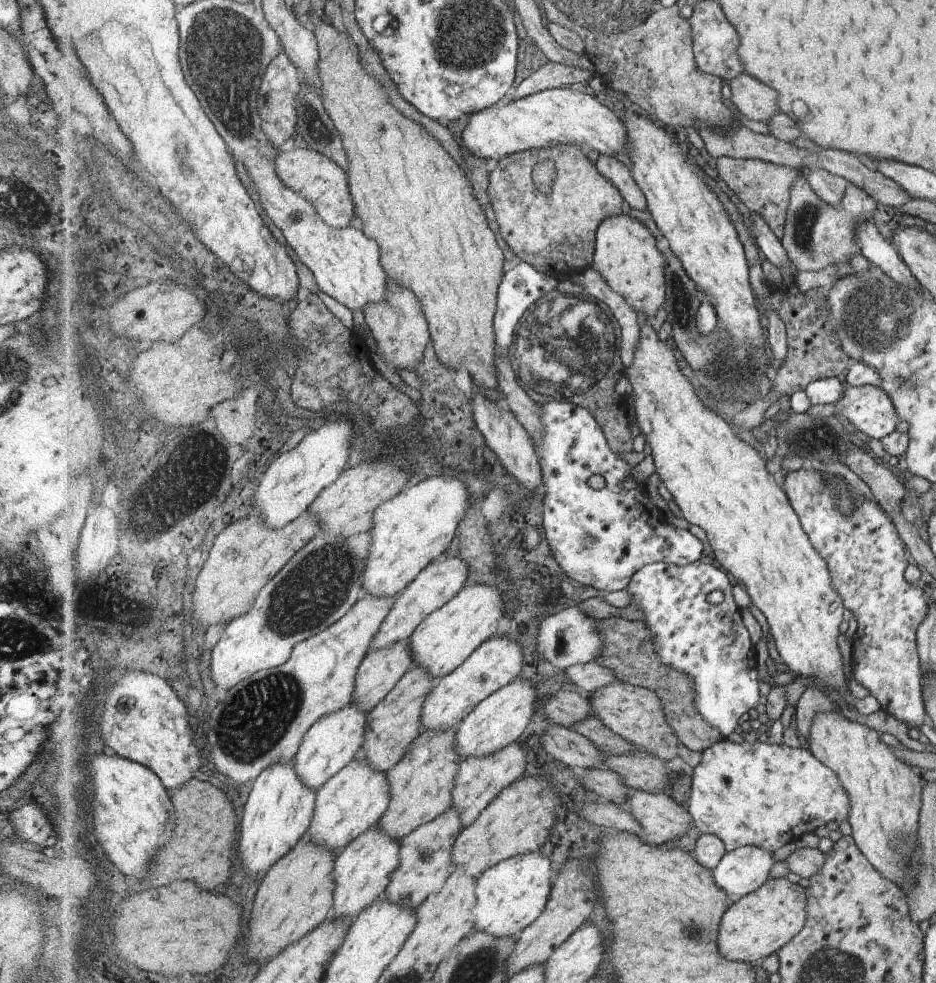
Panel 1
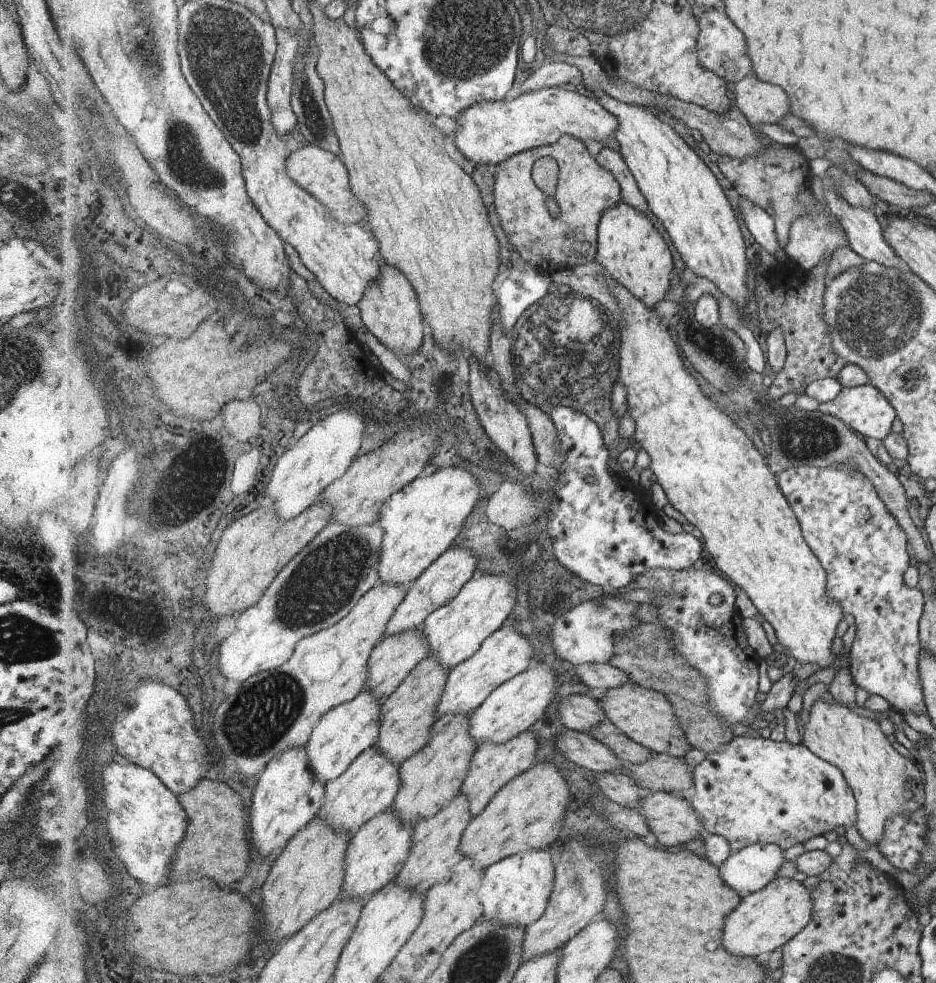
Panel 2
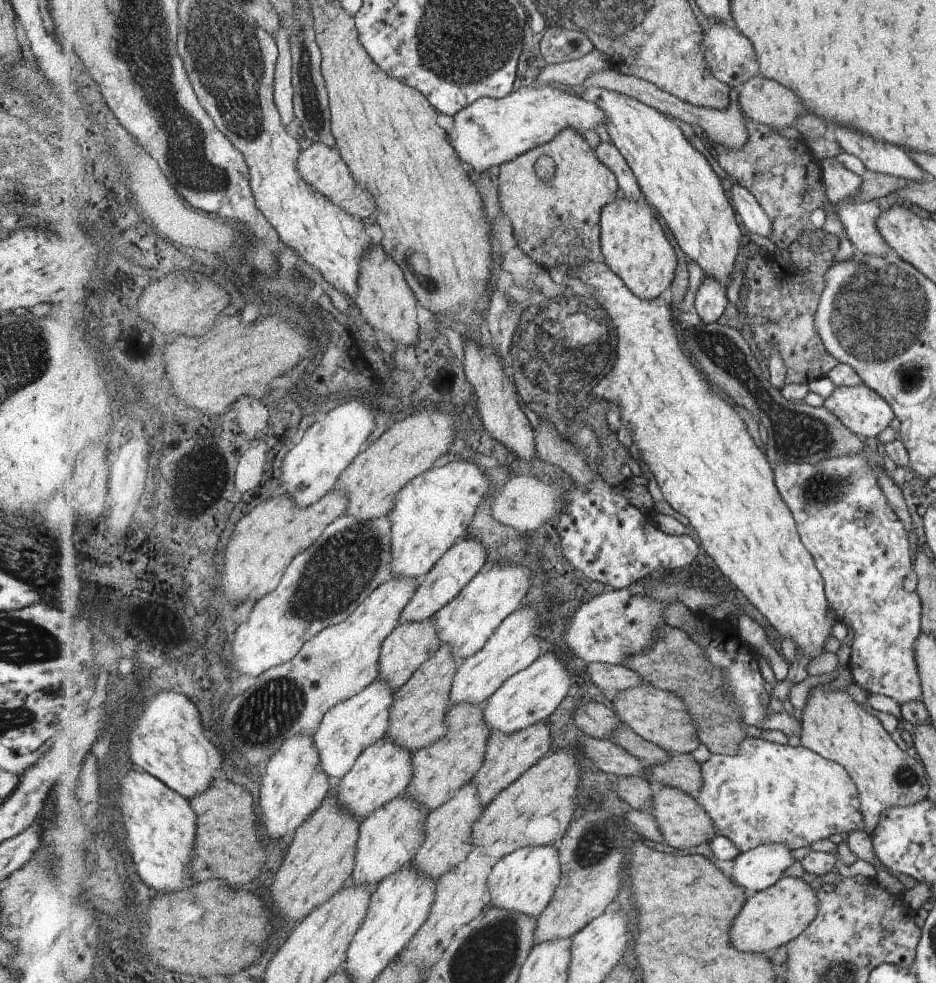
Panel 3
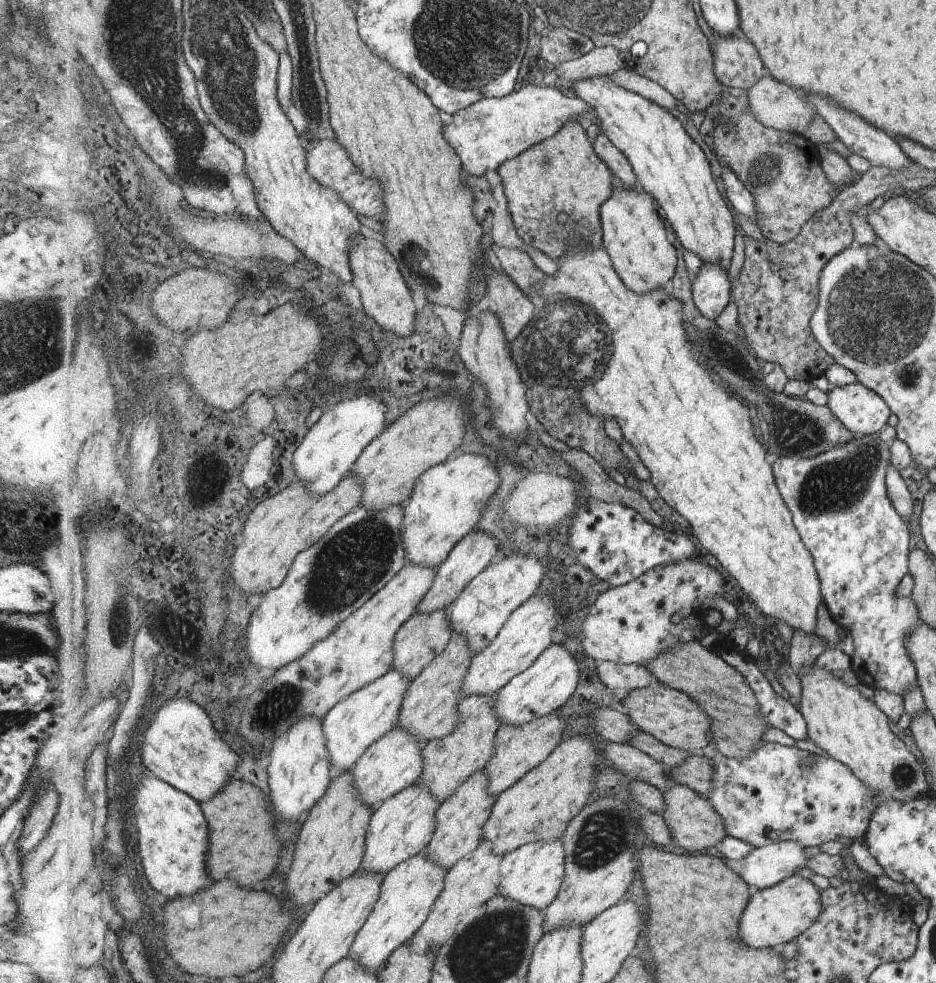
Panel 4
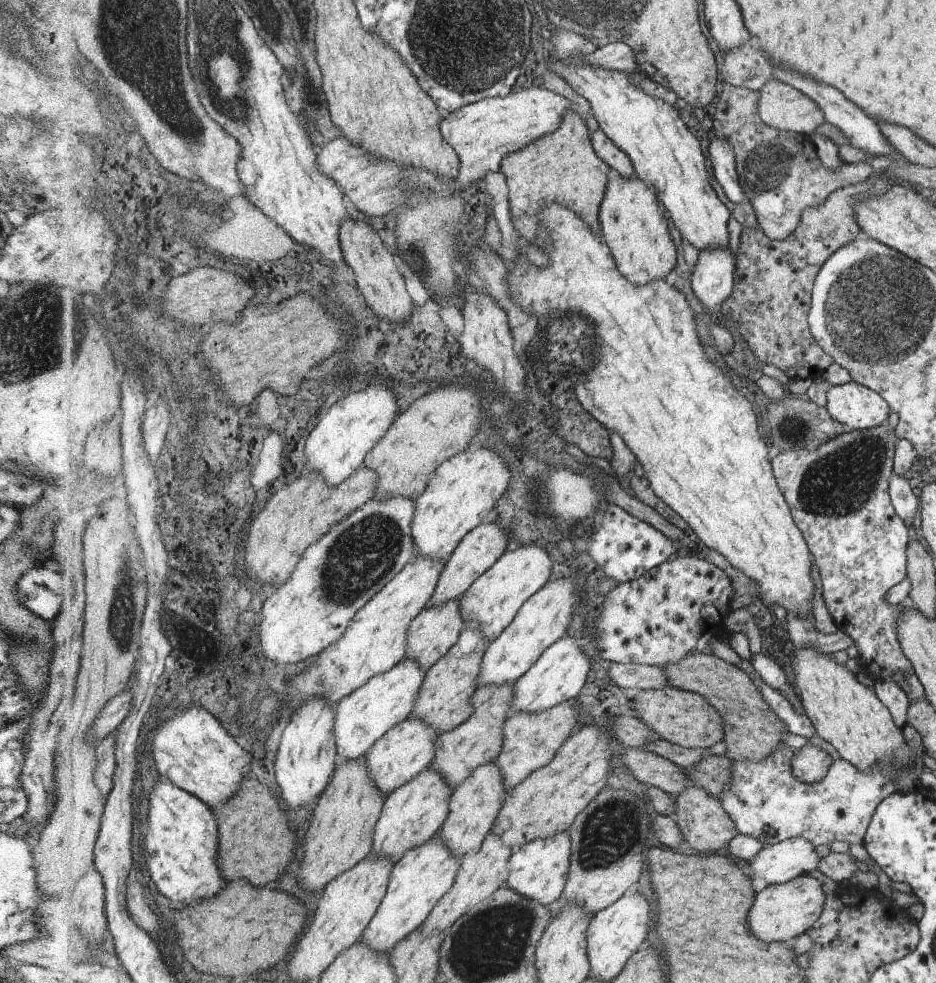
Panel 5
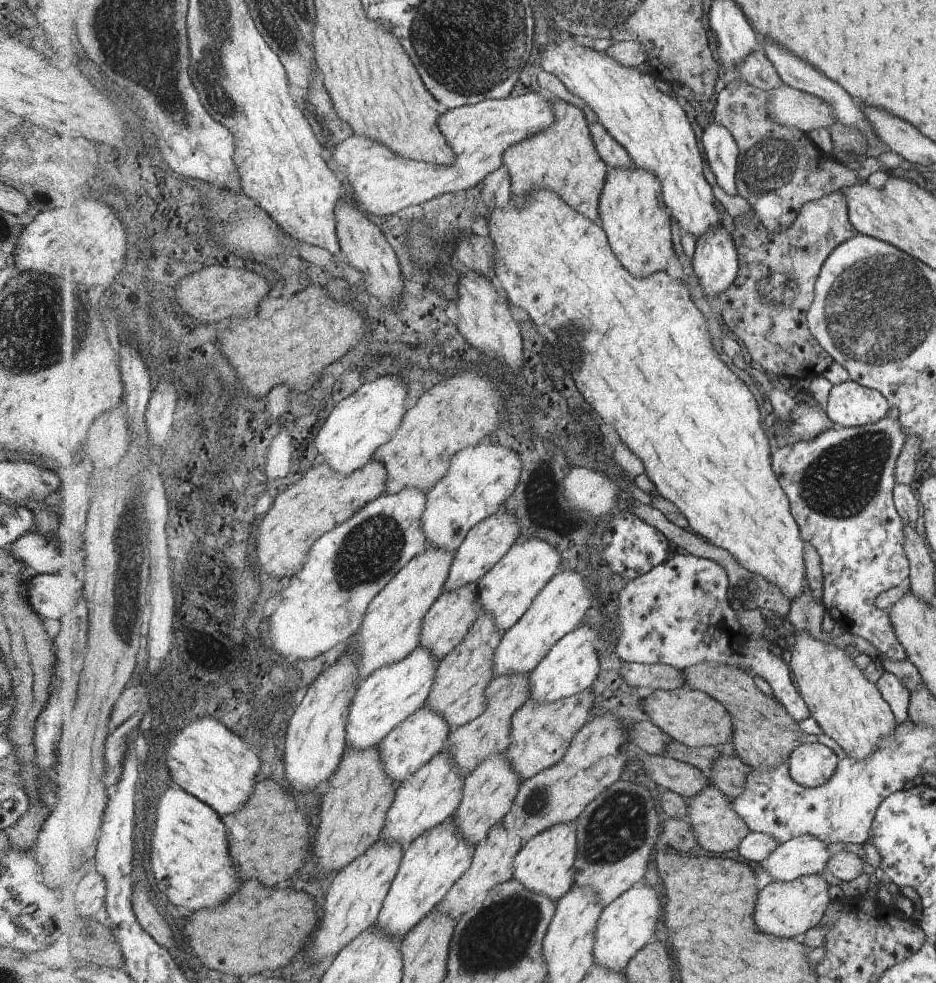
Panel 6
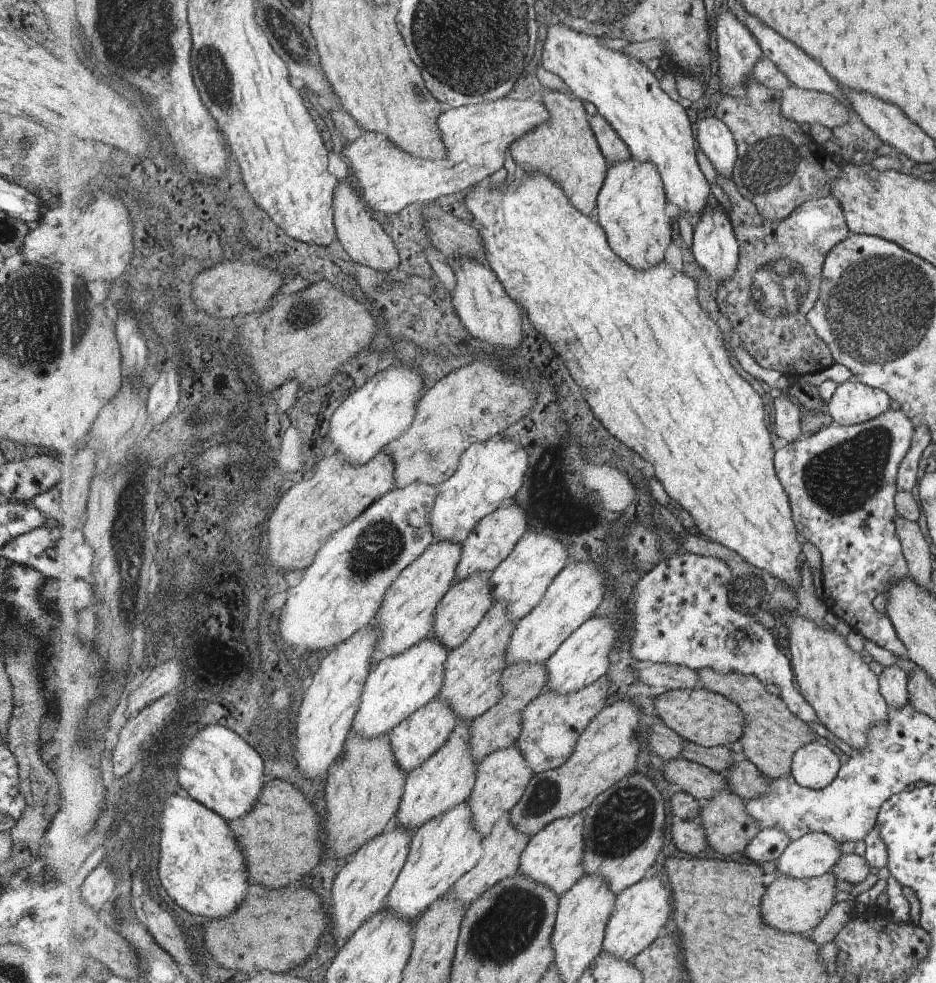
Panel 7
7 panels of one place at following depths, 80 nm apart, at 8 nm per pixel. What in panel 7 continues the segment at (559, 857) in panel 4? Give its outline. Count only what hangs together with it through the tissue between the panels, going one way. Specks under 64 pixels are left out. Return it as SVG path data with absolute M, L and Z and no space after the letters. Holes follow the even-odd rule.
M587 810L550 822L539 831L522 854L519 873L552 888L560 897L569 892L586 874L586 818Z

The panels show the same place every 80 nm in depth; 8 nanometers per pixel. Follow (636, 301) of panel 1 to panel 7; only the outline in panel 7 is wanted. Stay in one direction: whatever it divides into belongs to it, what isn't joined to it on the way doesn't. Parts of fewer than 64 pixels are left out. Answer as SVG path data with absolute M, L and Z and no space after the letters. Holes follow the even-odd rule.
M629 160L612 164L598 196L596 219L608 234L610 245L636 269L653 268L665 258L674 226L667 216L666 186L658 166L651 161Z

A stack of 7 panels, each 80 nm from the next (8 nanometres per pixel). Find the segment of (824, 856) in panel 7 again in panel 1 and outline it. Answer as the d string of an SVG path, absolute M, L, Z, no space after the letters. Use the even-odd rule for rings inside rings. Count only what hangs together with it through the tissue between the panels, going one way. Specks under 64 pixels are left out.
M752 846L727 851L713 872L717 884L736 902L758 891L770 879L773 866L771 849Z

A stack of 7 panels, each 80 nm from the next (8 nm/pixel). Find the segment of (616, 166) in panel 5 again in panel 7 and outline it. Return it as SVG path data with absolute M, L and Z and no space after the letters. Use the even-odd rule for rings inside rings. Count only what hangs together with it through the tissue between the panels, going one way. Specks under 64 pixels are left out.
M597 112L590 118L590 123L609 165L629 160L633 156L622 136L601 113Z

